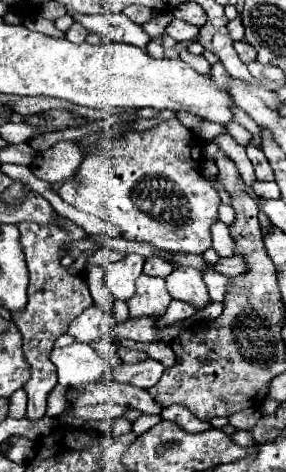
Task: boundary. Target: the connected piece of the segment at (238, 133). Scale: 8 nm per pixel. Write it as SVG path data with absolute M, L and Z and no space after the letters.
M230 121L230 123L226 125L226 129L228 129L228 135L232 135L240 145L246 145L246 143L250 141L250 137L252 137L242 125L238 125L238 123L234 123L234 121Z

